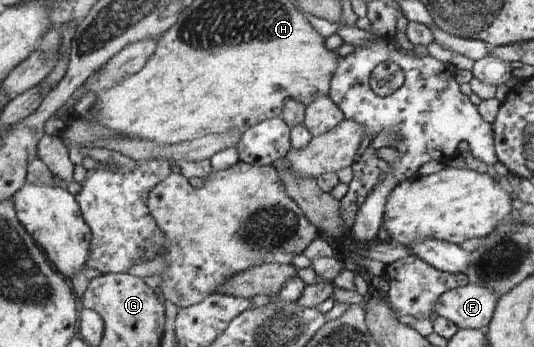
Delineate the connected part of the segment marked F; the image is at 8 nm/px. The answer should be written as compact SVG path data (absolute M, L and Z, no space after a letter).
M469 283L444 293L432 311L456 323L460 330L488 329L498 301L498 293L491 287Z

